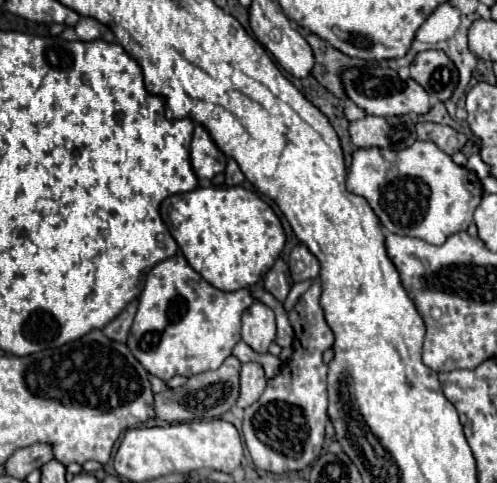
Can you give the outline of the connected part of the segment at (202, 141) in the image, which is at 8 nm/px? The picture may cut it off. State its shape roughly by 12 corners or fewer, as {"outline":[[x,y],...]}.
{"outline":[[196,126],[190,162],[198,180],[224,172],[226,158]]}

